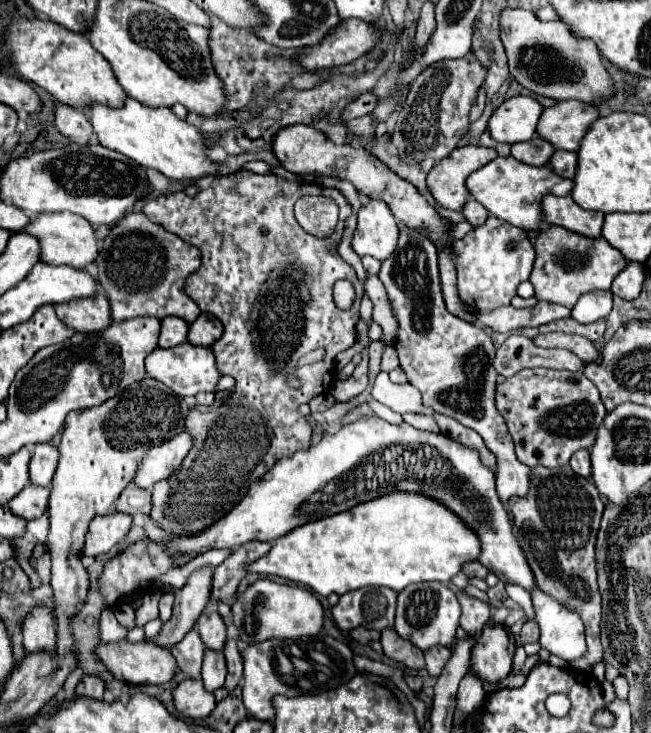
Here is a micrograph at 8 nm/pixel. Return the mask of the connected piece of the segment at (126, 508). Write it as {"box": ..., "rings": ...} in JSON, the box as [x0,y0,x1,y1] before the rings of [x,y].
{"box":[114,485,150,515],"rings":[[[128,485],[122,495],[116,499],[114,503],[116,511],[124,511],[128,515],[136,515],[136,513],[150,513],[150,491],[148,489],[140,489],[136,485]]]}

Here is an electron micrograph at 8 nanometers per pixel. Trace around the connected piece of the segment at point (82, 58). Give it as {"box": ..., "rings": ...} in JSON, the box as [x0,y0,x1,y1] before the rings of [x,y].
{"box":[6,17,126,109],"rings":[[[14,17],[6,47],[10,53],[10,63],[22,75],[22,79],[46,89],[60,103],[86,109],[90,107],[90,103],[122,107],[122,103],[126,101],[126,91],[118,87],[112,67],[98,51],[94,51],[88,35],[72,33],[52,21]]]}

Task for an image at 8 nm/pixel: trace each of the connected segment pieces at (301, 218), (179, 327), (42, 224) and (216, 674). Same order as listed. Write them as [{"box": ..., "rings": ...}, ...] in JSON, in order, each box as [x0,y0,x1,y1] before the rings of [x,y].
[{"box":[294,197,338,237],"rings":[[[300,197],[294,205],[298,223],[316,237],[326,237],[338,221],[338,207],[328,197]]]},{"box":[160,317,188,347],"rings":[[[178,317],[162,319],[162,333],[160,333],[160,347],[176,347],[188,341],[188,323]]]},{"box":[24,211,98,269],"rings":[[[64,211],[64,213],[42,213],[36,219],[32,219],[32,223],[24,231],[40,239],[44,263],[54,263],[54,265],[66,265],[68,263],[76,269],[82,269],[82,267],[94,263],[98,257],[96,231],[80,215],[74,215],[68,211]]]},{"box":[202,651,226,691],"rings":[[[206,651],[202,665],[202,681],[206,691],[216,691],[224,685],[226,679],[226,661],[222,651]]]}]

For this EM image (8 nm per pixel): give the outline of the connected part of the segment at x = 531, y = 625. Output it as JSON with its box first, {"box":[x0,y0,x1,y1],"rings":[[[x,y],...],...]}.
{"box":[520,621,540,643],"rings":[[[526,621],[522,631],[520,631],[520,639],[522,643],[536,643],[540,637],[540,631],[538,631],[538,623],[536,621]]]}

